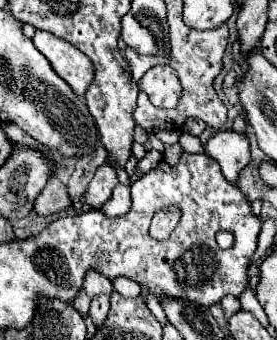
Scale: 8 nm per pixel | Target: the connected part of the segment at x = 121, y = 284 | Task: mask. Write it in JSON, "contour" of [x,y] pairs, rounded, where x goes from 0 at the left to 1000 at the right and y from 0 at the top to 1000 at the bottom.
{"contour":[[[408,818],[401,824],[408,829],[408,847],[430,859],[430,865],[444,865],[444,871],[502,871],[509,865],[509,847],[502,847],[502,835],[495,829],[480,829],[480,824],[466,824],[466,818]]]}

